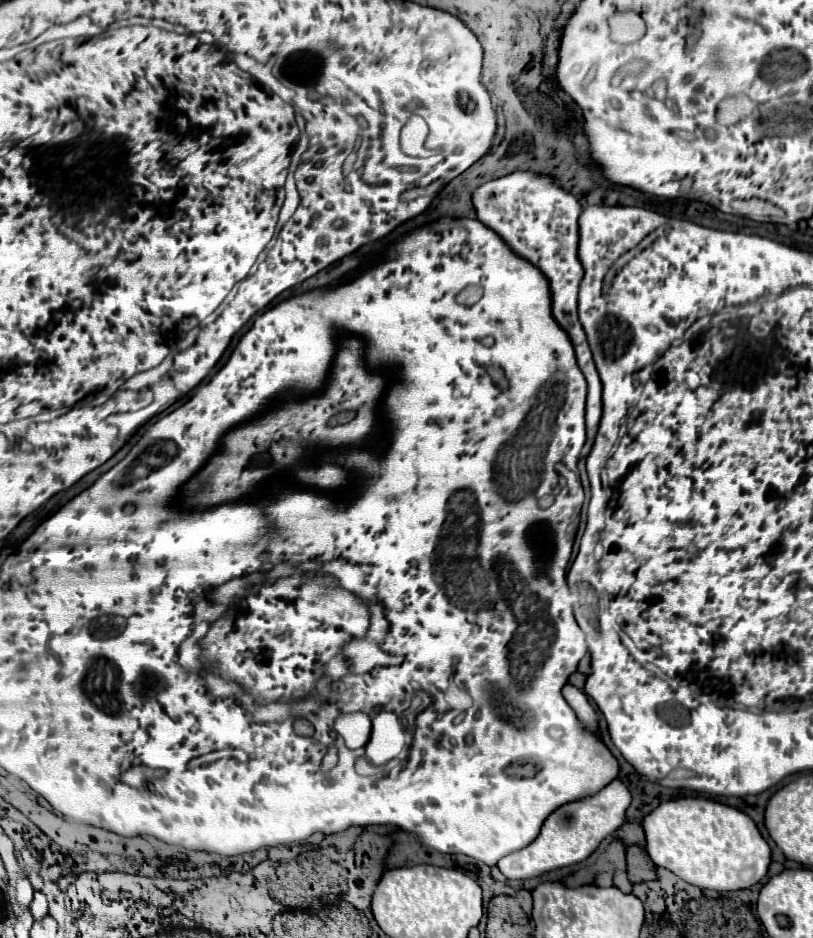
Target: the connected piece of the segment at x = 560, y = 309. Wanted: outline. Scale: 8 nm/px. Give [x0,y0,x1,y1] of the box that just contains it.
[474,172,602,456]

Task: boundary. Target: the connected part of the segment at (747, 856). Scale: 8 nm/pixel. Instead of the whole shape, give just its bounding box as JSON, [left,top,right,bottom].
[644,798,770,892]

